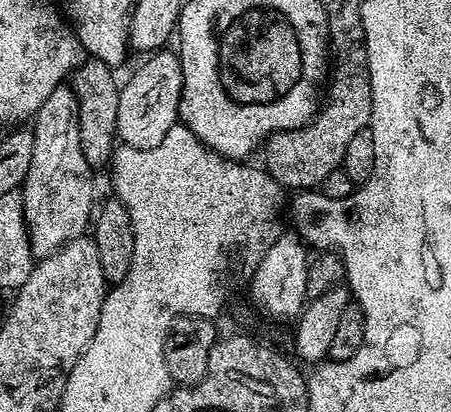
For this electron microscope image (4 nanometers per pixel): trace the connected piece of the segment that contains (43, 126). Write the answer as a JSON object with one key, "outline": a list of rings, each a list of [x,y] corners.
{"outline":[[[69,84],[58,85],[56,91],[44,99],[32,118],[32,132],[32,167],[28,167],[20,192],[26,229],[30,232],[30,250],[35,258],[41,259],[52,255],[72,239],[83,236],[96,209],[95,170],[88,159],[84,159],[84,150],[80,147],[78,94]]]}

